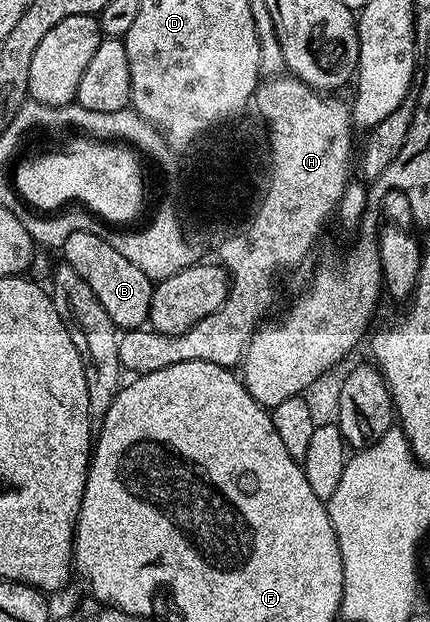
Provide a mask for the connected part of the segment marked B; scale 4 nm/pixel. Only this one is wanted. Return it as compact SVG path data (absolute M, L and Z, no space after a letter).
M73 232L71 238L65 240L63 251L64 263L70 264L75 274L79 274L79 278L83 278L87 286L91 286L95 298L99 298L103 310L107 310L111 322L116 324L118 329L140 328L148 321L154 281L150 280L147 274L143 274L139 266L127 262L127 258L123 258L123 254L115 250L115 246L103 242L103 238L95 234Z

